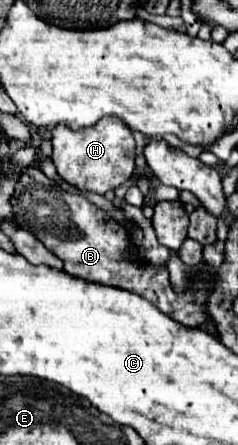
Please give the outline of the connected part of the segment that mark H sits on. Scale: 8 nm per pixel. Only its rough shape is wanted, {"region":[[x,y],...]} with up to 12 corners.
{"region":[[118,118],[54,126],[60,178],[104,194],[134,172],[136,142]]}

